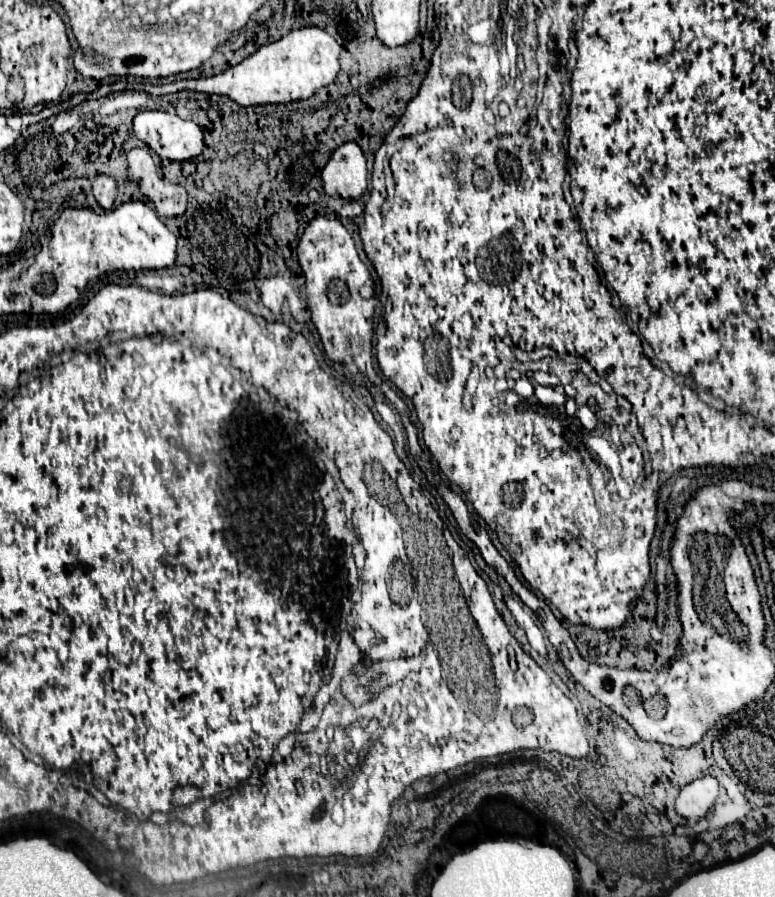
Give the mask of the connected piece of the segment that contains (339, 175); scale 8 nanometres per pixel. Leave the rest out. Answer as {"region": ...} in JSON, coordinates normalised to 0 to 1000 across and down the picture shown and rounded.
{"region":[[[461,158],[437,163],[417,187],[417,210],[430,221],[461,223],[474,212],[474,185]]]}

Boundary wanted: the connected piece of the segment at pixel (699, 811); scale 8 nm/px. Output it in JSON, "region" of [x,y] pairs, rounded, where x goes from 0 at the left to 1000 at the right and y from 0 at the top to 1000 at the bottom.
{"region":[[[910,865],[910,867],[902,867],[892,874],[886,874],[876,887],[874,887],[874,905],[897,916],[907,910],[912,910],[915,901],[920,899],[923,890],[928,885],[928,874],[920,865]]]}

